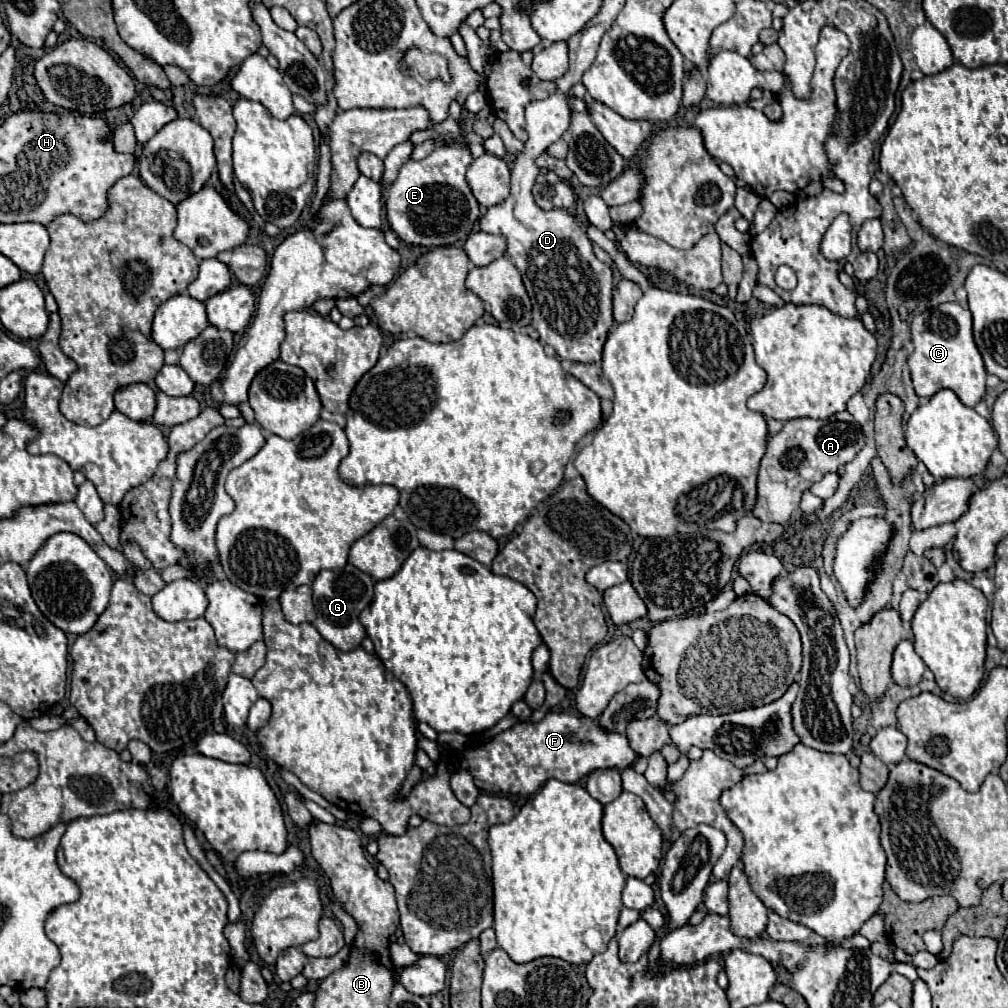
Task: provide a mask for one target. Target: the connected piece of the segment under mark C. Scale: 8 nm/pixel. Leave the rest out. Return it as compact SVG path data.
M943 303L923 311L911 323L913 353L907 363L915 393L919 397L933 397L939 389L951 389L963 405L973 407L985 395L985 365L981 353L975 347L971 333L971 311L959 303Z

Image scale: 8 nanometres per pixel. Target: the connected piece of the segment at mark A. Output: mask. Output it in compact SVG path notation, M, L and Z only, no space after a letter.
M847 411L835 413L831 419L801 417L785 421L783 429L767 441L767 451L759 467L759 493L753 515L767 523L787 523L797 511L801 495L825 473L839 471L839 467L853 461L863 441L861 425Z

